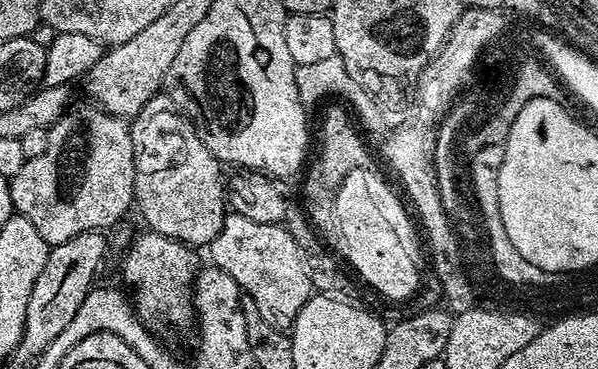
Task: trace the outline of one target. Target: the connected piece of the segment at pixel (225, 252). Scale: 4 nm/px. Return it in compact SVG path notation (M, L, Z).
M236 212L226 213L223 228L219 236L209 243L207 253L213 257L210 258L212 265L227 272L231 280L241 286L248 301L259 308L259 316L263 316L271 328L292 331L299 312L314 297L303 252L284 225L276 222L259 224Z

